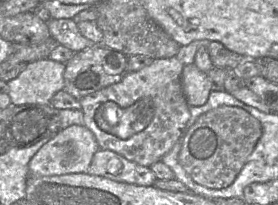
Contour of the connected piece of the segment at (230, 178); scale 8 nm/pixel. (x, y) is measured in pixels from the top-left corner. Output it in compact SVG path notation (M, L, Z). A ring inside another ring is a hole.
M219 106L200 115L188 130L178 160L196 183L222 189L230 186L243 168L262 135L262 125L246 110Z

